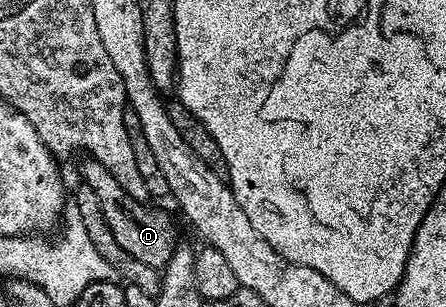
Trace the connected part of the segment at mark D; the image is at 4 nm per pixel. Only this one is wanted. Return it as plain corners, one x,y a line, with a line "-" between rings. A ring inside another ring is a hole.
86,158
84,162
81,167
81,179
89,186
90,193
97,198
96,206
103,213
111,229
111,237
115,237
121,248
131,253
131,257
135,257
135,261
143,261
143,265
164,269
171,261
174,246
178,242
168,213
156,211
153,207
145,207
149,205
140,199
132,199
124,191
123,185
119,185
119,181
115,181
115,177
111,177
111,173
107,173
103,165
99,165
99,161

